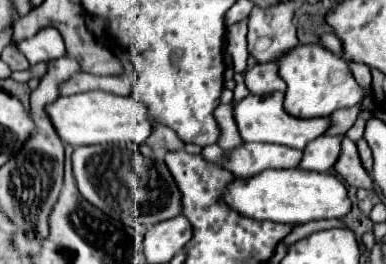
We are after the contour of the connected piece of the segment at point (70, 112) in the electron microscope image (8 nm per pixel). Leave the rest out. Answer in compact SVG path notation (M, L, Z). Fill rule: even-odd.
M102 90L60 96L48 106L48 116L58 132L58 136L72 146L90 146L90 144L144 144L154 130L152 116L148 108L136 102L132 96L116 96Z

